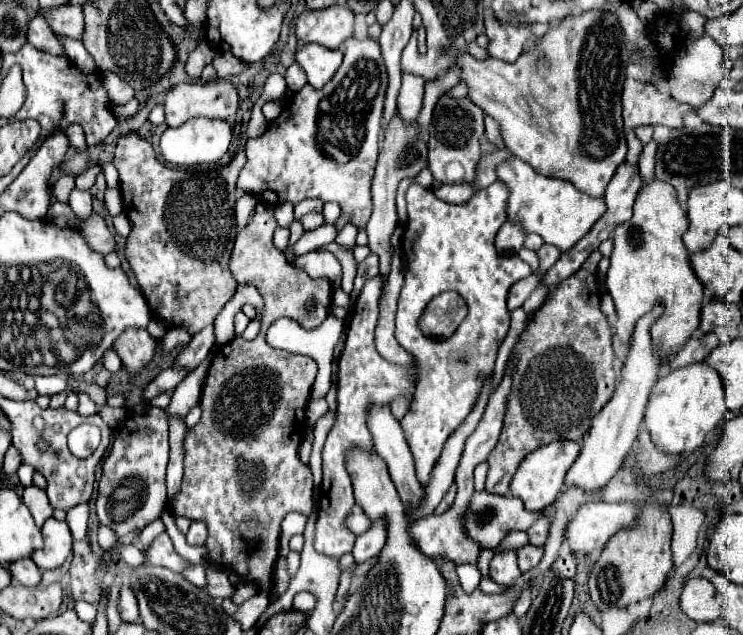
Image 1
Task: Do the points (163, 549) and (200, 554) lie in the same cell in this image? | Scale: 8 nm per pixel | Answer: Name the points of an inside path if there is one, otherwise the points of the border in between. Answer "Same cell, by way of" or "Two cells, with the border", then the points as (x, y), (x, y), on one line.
Two cells, with the border (165, 532), (171, 537), (177, 553), (184, 559), (187, 559), (192, 565)

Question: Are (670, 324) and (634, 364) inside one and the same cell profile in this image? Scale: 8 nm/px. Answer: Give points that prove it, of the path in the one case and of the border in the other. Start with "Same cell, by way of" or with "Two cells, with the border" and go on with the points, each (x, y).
Two cells, with the border (663, 306), (663, 315), (658, 316), (658, 319), (655, 319), (650, 328), (654, 358), (660, 359), (663, 362)

